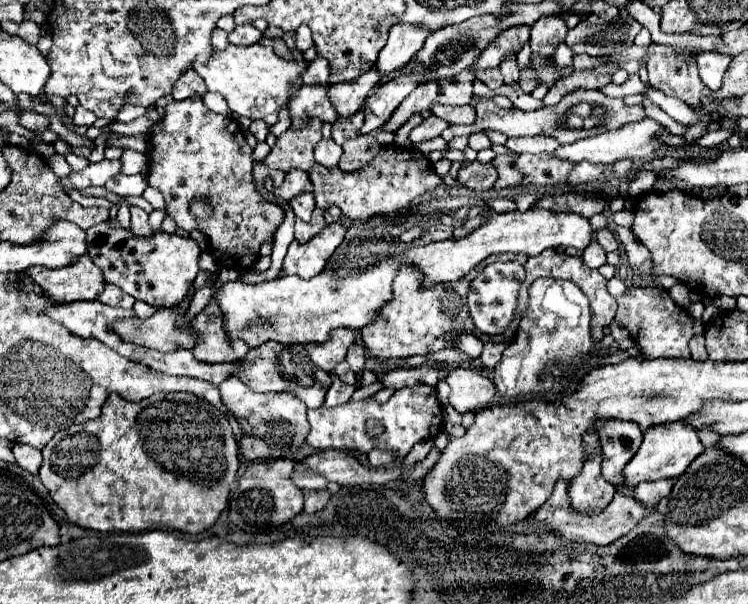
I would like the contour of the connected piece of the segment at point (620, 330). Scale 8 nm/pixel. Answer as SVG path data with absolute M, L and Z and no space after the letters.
M612 323L612 325L610 325L610 329L614 331L612 335L614 335L614 339L616 339L618 349L630 349L630 347L634 347L634 341L632 341L632 339L630 339L630 335L624 331L624 327L620 327L618 323Z

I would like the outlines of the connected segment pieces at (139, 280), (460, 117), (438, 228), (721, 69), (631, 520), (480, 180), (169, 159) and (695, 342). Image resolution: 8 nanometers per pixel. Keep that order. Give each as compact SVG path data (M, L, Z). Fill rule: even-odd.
M106 223L94 225L86 231L90 259L104 271L106 283L122 287L128 295L152 307L176 307L186 295L188 287L200 273L198 259L202 249L190 237L154 233L152 237L134 237L128 229L110 229Z
M432 105L432 113L444 121L452 123L474 123L474 107L472 105L462 105L462 107L450 107L450 105Z
M430 201L426 203L420 203L420 205L414 205L414 211L402 211L402 213L396 213L394 219L388 217L388 215L378 215L378 217L372 217L368 221L362 221L362 223L354 223L348 231L346 231L346 237L344 241L340 243L340 247L334 251L334 255L328 259L328 265L324 267L322 273L318 273L316 277L312 279L300 279L298 275L284 275L280 279L272 279L272 281L264 281L264 283L256 283L256 285L248 285L248 283L242 283L242 281L228 281L228 283L222 283L216 293L214 293L214 301L216 305L220 307L222 315L224 315L224 329L226 329L226 335L228 339L242 339L248 347L260 347L262 343L266 343L268 339L274 339L274 341L280 341L280 343L300 343L300 345L306 345L306 343L324 343L330 335L330 331L334 329L340 329L340 327L348 327L348 329L362 329L364 325L368 325L372 319L376 319L376 315L382 311L384 303L388 303L392 299L392 283L394 283L394 277L398 275L400 267L404 263L416 267L416 271L420 271L422 279L424 279L424 285L422 287L430 287L430 285L436 285L436 283L444 283L444 281L456 281L456 279L462 279L464 275L468 275L468 271L472 271L482 259L494 255L494 253L524 253L524 255L538 255L542 253L544 249L548 247L576 247L576 249L584 249L588 243L592 241L592 229L590 229L590 223L588 219L584 217L578 217L578 215L554 215L552 211L542 211L542 209L530 209L526 213L522 211L510 211L510 213L496 213L492 207L488 205L474 205L474 207L460 207L460 209L438 209L438 205L430 205Z
M700 53L696 55L696 65L704 85L710 91L718 91L722 87L722 77L730 65L730 57L718 53Z
M558 481L554 487L554 493L550 495L550 499L532 515L532 521L536 523L544 523L546 529L554 535L560 535L562 539L568 539L570 543L594 543L594 545L608 545L614 543L616 539L620 539L622 535L626 535L646 513L648 509L642 507L634 497L616 493L614 499L610 501L610 505L596 517L586 517L576 513L570 503L568 503L568 481Z
M472 161L472 163L466 163L460 173L458 173L458 181L472 189L472 191L478 191L478 193L484 193L484 191L490 191L494 181L496 181L496 169L492 167L492 163L478 163L478 161Z
M188 97L184 101L172 101L170 105L164 107L164 117L160 123L156 123L148 135L150 143L150 169L148 169L148 185L156 187L166 201L166 211L168 215L178 223L178 227L192 231L198 229L210 239L210 253L218 257L222 265L236 269L236 271L246 271L252 269L260 251L260 245L270 241L276 233L276 229L284 221L284 211L278 205L272 205L262 199L262 195L256 191L254 181L252 181L252 149L248 147L244 133L240 131L238 123L230 115L218 115L202 103L202 97ZM196 195L208 195L214 205L214 217L208 221L196 221L188 213L188 205Z
M694 335L690 339L690 351L692 351L692 359L694 361L704 361L708 359L706 355L706 345L704 345L704 335Z

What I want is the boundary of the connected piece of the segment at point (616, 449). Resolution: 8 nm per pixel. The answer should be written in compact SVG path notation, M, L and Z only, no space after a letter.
M616 419L598 421L596 433L602 445L602 477L612 485L620 485L622 469L636 455L642 433L636 423Z

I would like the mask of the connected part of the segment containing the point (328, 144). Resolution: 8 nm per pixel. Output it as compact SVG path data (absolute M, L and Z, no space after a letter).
M322 139L314 149L316 163L320 163L322 167L336 167L338 161L342 159L342 155L344 155L342 147L336 145L332 139Z

